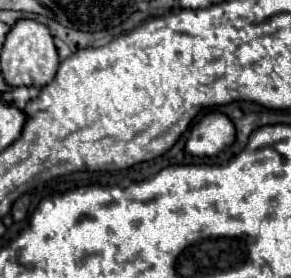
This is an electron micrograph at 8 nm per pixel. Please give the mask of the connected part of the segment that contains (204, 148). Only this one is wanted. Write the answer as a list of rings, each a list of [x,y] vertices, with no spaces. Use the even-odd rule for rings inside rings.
[[[207,113],[197,121],[187,139],[187,153],[197,157],[213,157],[225,147],[233,145],[235,127],[225,113]]]

